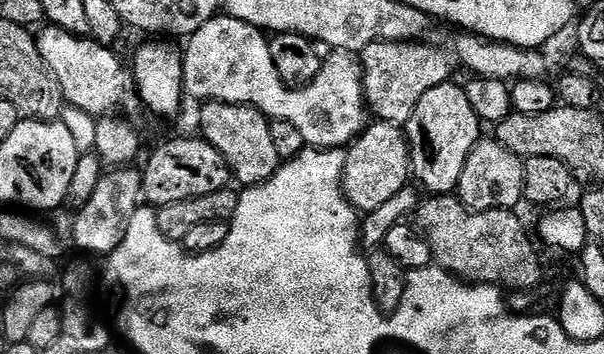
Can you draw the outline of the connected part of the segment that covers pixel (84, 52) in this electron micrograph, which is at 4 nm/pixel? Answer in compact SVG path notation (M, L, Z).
M54 25L43 27L36 36L40 58L48 62L52 74L56 74L56 82L60 82L60 90L64 94L67 105L78 107L95 118L108 116L119 111L118 107L126 108L136 100L136 89L131 69L117 56L113 47L106 47L85 36L73 36L68 30L60 30Z

